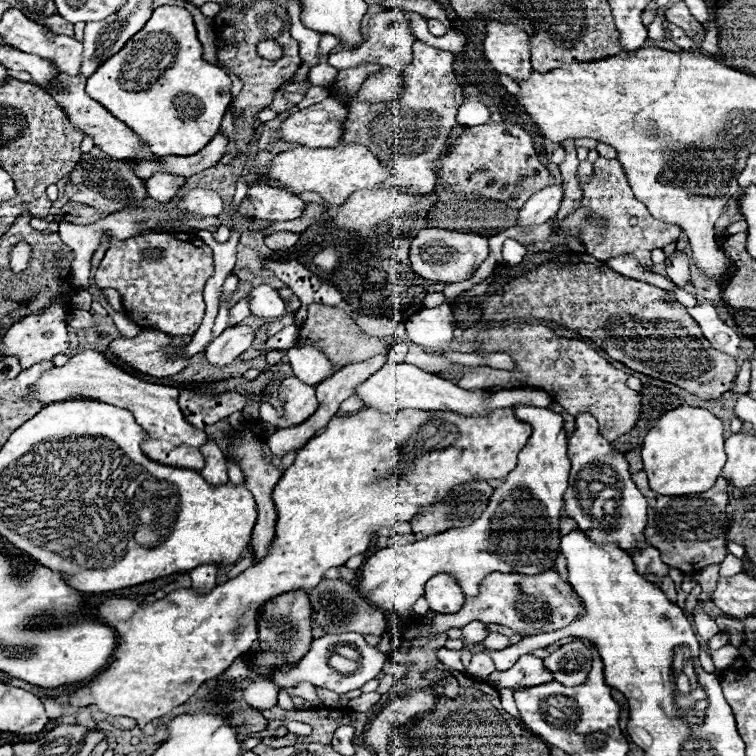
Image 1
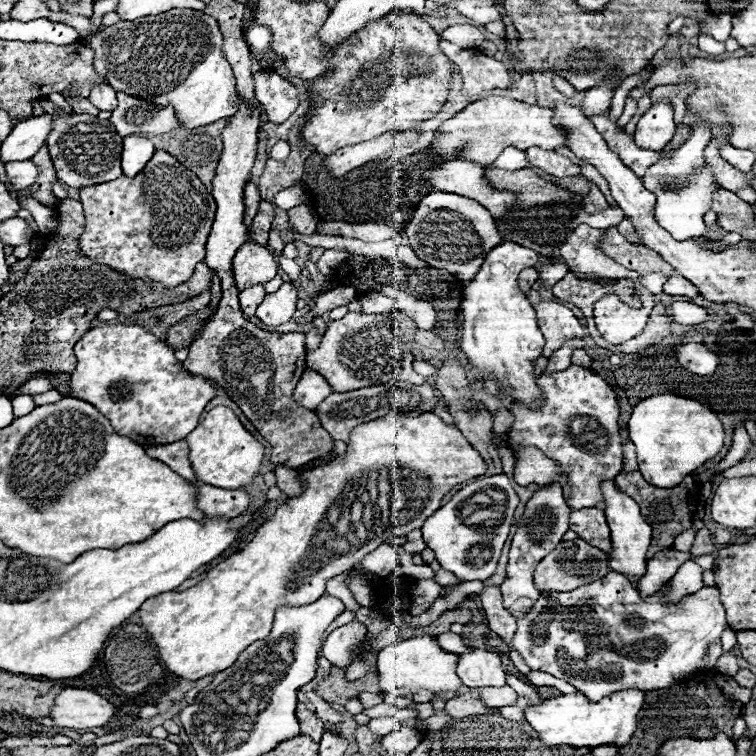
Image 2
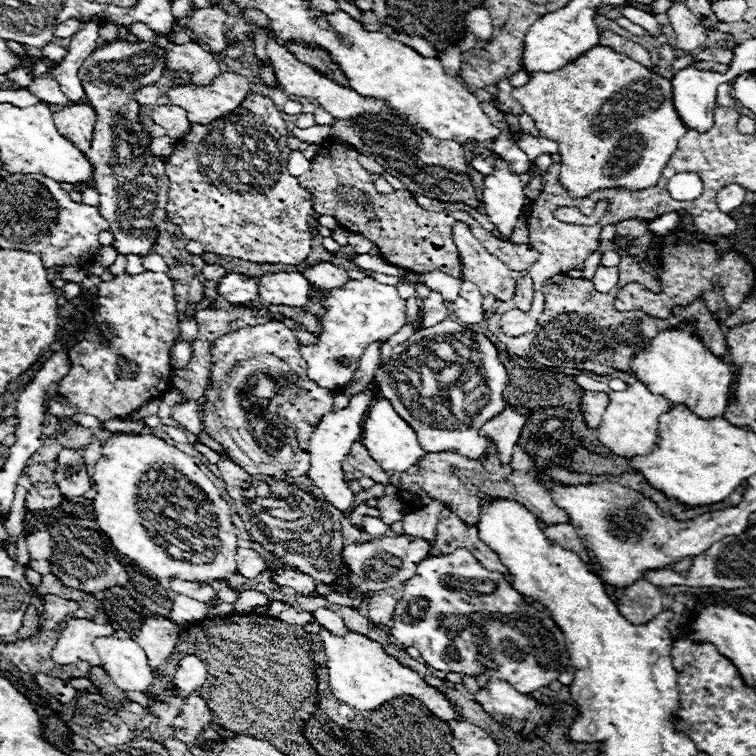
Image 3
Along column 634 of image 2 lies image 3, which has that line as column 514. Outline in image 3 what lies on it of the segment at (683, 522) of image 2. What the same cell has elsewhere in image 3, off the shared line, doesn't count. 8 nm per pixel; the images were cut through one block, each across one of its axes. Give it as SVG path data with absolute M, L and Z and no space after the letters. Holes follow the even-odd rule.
M354 442L350 446L350 454L348 458L344 458L342 462L342 470L346 474L346 478L350 480L358 480L362 476L368 476L372 478L374 482L380 482L384 486L392 484L396 486L398 494L406 494L408 500L410 500L410 510L414 508L420 508L420 506L426 506L430 504L432 500L438 500L442 502L446 508L450 508L452 512L456 512L464 522L468 524L476 524L480 520L480 498L508 498L508 500L516 500L520 502L528 512L532 512L540 522L544 524L560 524L560 522L570 522L568 514L558 508L550 496L550 490L548 490L548 484L552 480L558 480L560 484L588 484L588 482L620 482L632 490L640 490L646 498L652 498L652 502L656 502L660 506L660 510L664 510L664 514L670 514L672 518L676 520L690 520L690 518L696 518L700 514L706 514L706 512L714 512L714 510L724 510L724 508L732 508L736 506L740 500L742 500L742 486L738 486L732 496L728 496L724 502L718 502L718 504L712 504L712 506L698 506L696 510L684 510L680 504L668 500L662 496L662 492L650 488L644 478L640 474L622 474L622 476L606 476L606 474L578 474L578 472L570 472L570 470L564 470L564 468L546 468L542 472L542 480L538 478L538 472L536 468L530 466L530 456L520 448L516 446L514 450L514 458L512 458L512 464L510 466L500 466L498 458L496 458L496 450L494 446L488 448L488 458L484 462L478 462L478 460L468 460L456 452L432 452L432 454L426 454L424 458L418 460L418 464L410 466L410 470L406 472L400 472L400 474L386 474L366 452L366 448L360 444L360 442Z

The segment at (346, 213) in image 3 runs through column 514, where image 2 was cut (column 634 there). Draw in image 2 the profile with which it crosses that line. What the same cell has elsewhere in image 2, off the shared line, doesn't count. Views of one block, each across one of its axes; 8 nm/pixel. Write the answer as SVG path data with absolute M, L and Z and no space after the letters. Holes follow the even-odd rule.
M614 226L608 228L608 234L604 242L600 244L600 250L608 254L612 260L616 260L618 264L622 264L624 268L640 272L642 276L652 274L652 272L662 272L664 276L674 274L674 268L668 262L664 262L660 254L656 254L654 250L642 244L630 244L626 238L618 234Z

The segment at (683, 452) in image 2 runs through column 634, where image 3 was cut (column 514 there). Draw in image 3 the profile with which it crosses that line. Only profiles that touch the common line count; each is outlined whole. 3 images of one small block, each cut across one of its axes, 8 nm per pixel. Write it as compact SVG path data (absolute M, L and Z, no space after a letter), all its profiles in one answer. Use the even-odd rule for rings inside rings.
M510 406L504 408L500 414L496 414L496 418L492 418L480 428L480 436L486 436L496 444L496 452L502 464L508 464L512 460L514 446L520 442L522 428L530 418L530 414L532 414L530 410L520 412L520 408Z

